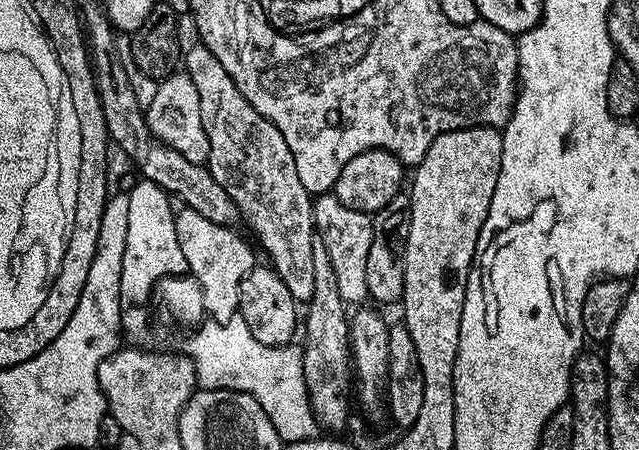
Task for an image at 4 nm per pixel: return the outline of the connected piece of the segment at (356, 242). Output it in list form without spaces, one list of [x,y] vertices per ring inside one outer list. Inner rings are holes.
[[[329,193],[320,194],[313,203],[317,223],[325,227],[326,244],[330,248],[331,261],[337,266],[337,293],[357,307],[367,307],[375,297],[375,283],[371,275],[371,259],[374,250],[374,220],[368,213],[343,208]]]

